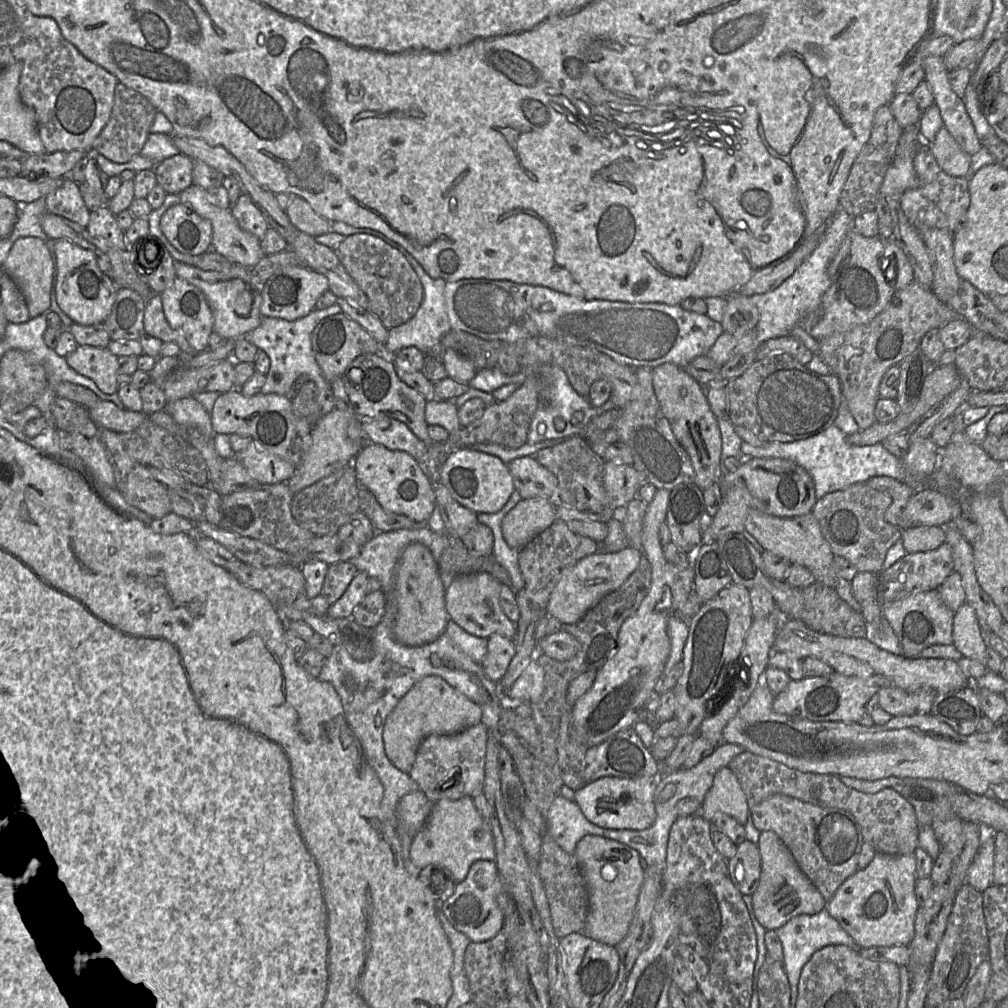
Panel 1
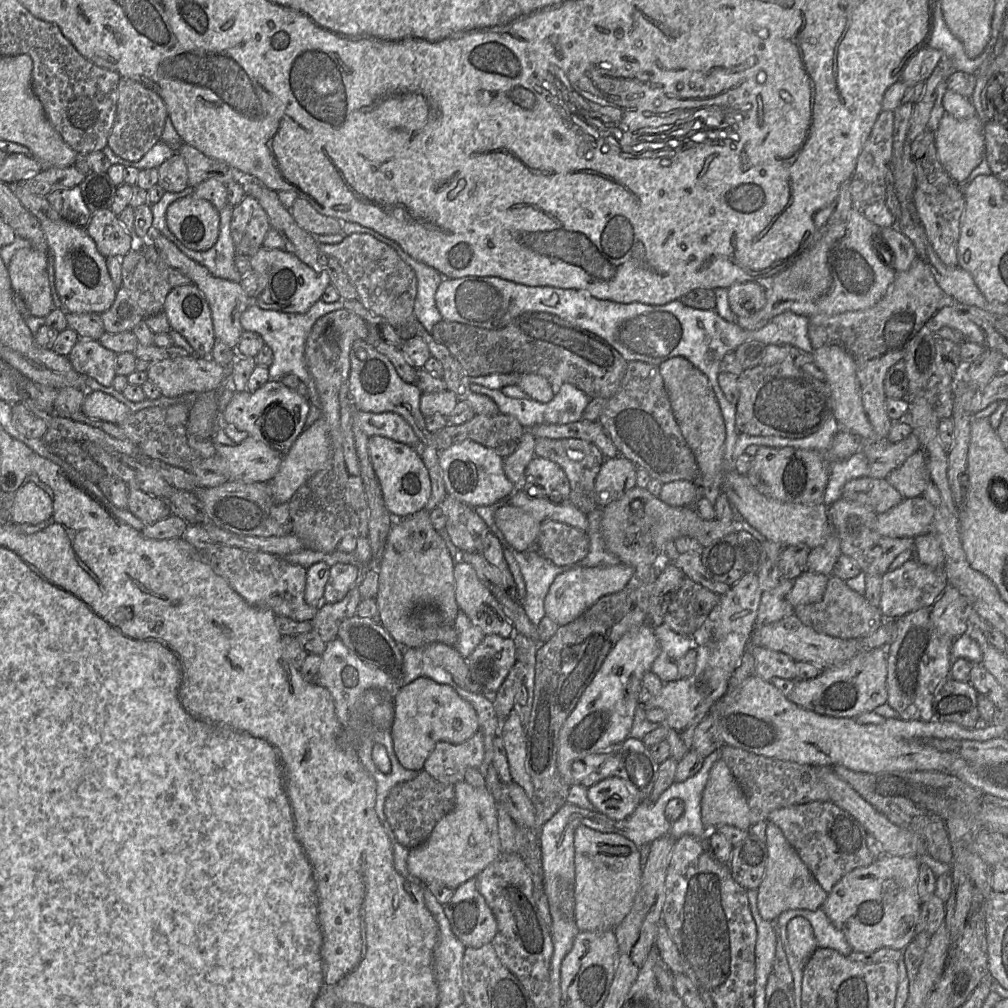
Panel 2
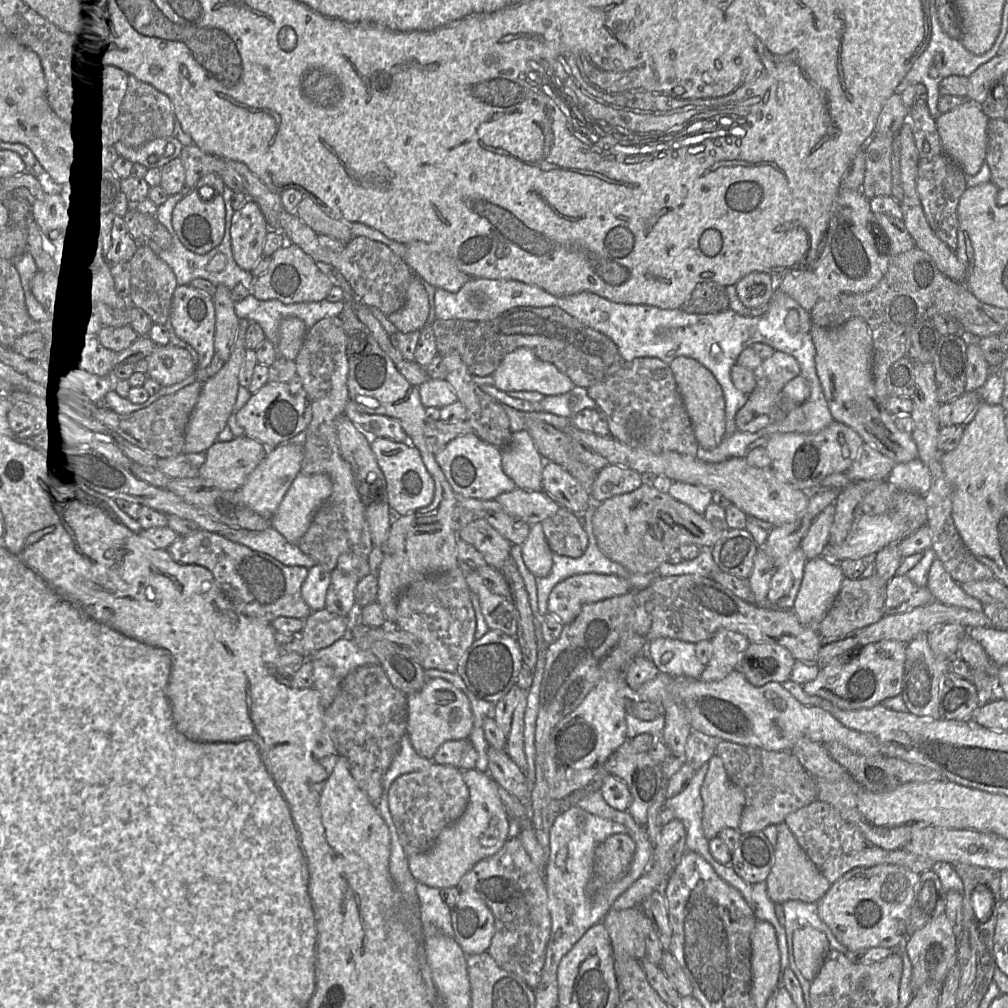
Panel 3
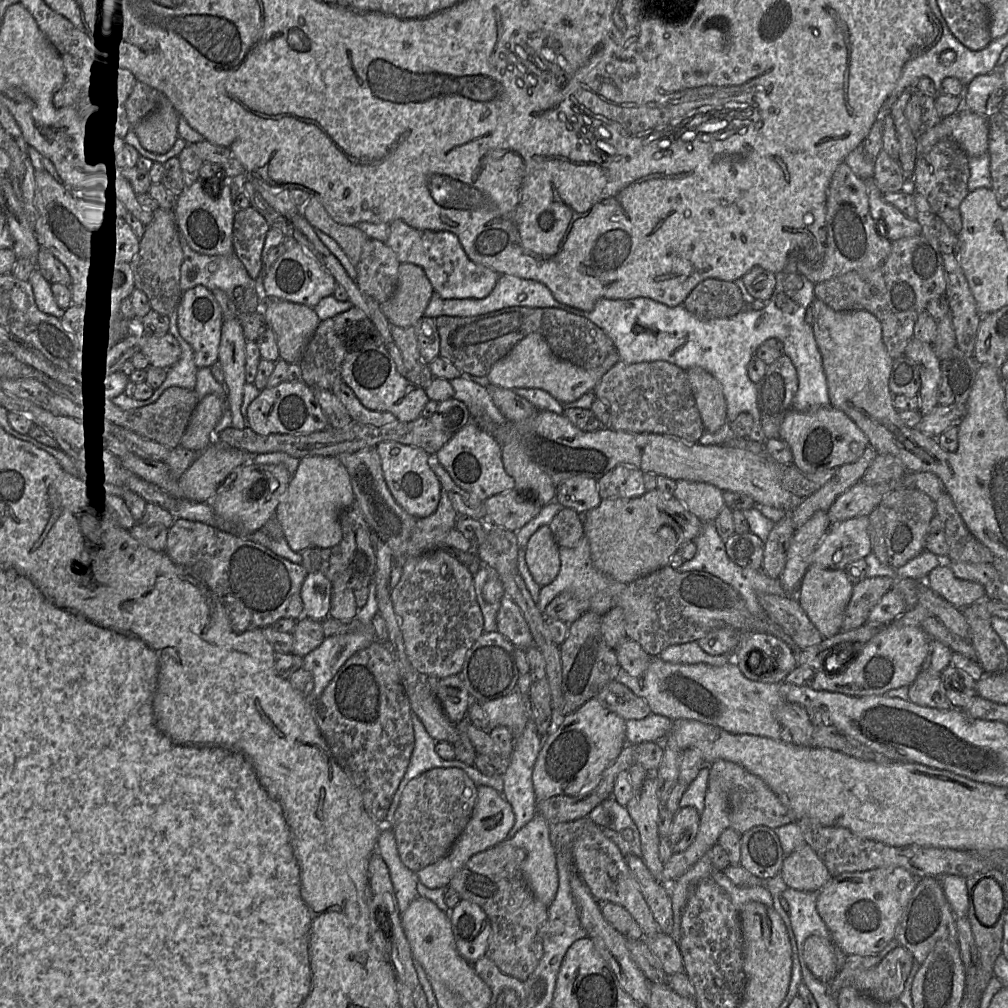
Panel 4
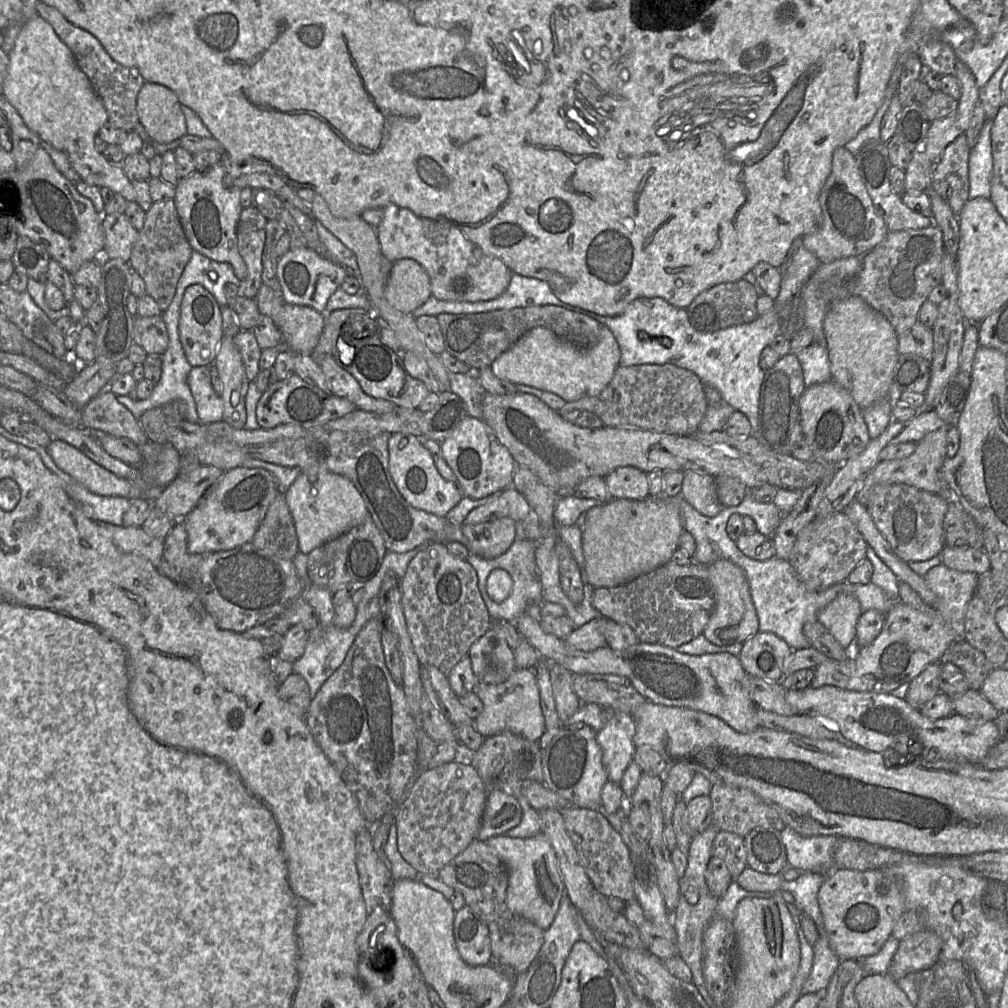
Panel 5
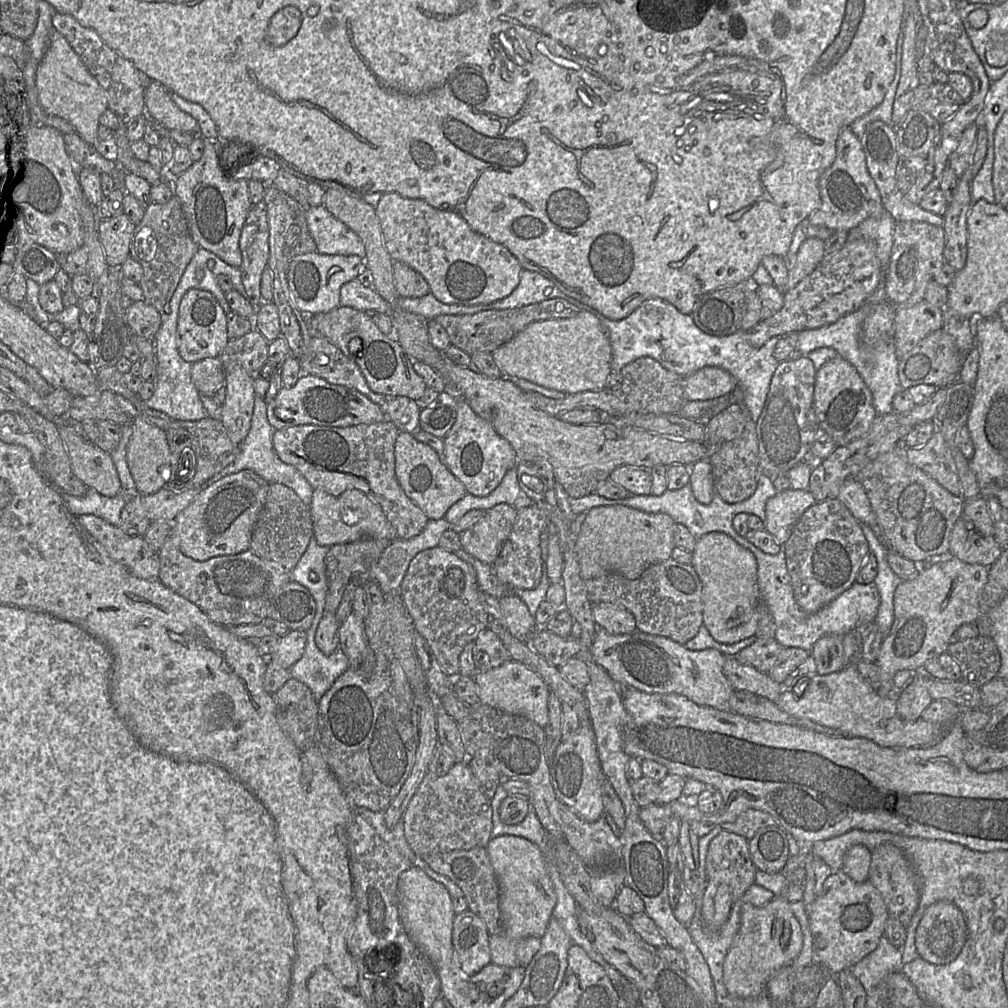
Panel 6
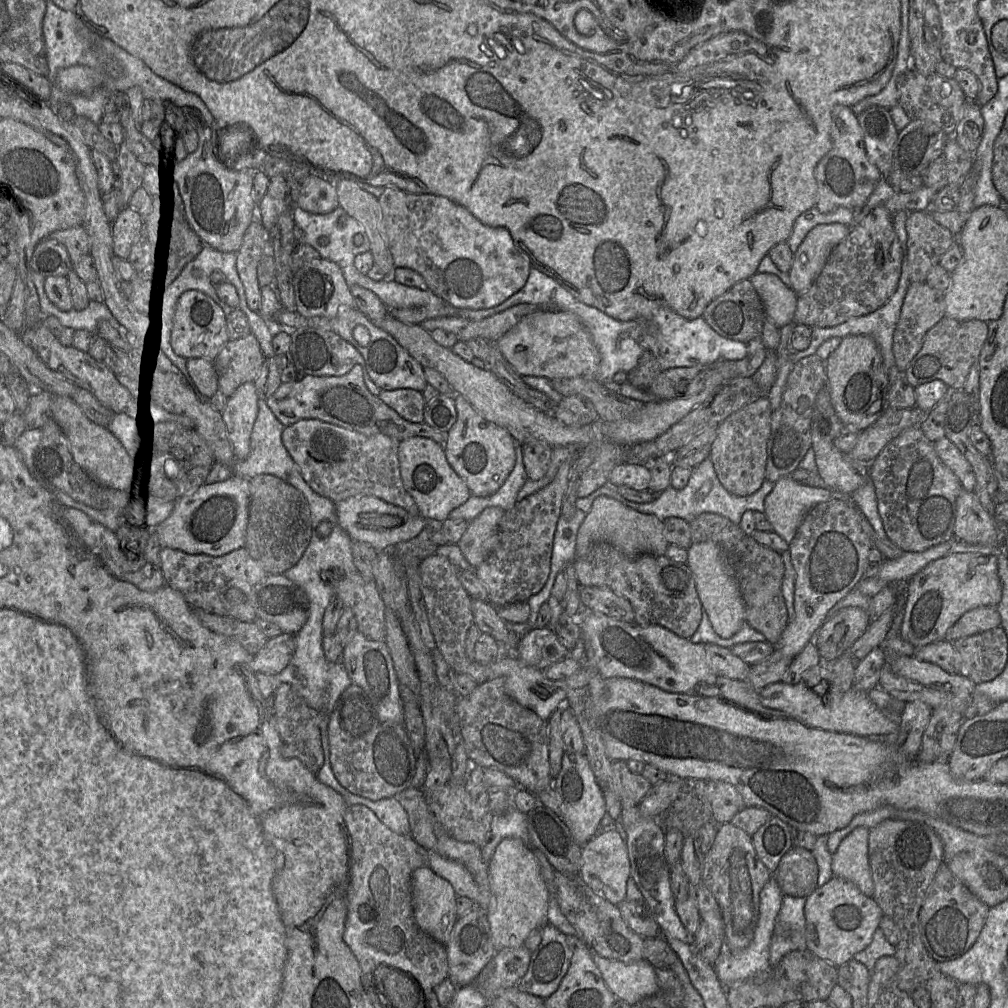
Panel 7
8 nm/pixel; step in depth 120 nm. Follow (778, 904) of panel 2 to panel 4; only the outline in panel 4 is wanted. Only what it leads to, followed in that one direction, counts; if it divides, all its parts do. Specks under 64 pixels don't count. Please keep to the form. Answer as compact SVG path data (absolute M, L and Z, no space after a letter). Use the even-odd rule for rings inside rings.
M801 844L785 856L779 875L788 888L819 891L832 878L827 867L807 844Z

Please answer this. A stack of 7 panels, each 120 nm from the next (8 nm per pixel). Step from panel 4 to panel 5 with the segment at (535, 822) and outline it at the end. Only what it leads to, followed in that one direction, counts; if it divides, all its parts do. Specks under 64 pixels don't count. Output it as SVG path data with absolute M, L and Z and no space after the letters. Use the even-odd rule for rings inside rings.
M543 833L531 838L499 835L486 841L489 849L505 864L508 872L506 903L510 911L547 930L555 919L565 895L555 852Z

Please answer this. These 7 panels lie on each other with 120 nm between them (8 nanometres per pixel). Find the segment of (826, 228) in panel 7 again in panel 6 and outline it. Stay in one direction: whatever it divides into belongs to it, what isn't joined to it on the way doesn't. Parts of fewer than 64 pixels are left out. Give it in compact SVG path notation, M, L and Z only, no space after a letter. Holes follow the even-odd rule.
M818 237L807 238L799 247L795 266L788 271L786 290L794 288L811 274L825 256L825 242Z

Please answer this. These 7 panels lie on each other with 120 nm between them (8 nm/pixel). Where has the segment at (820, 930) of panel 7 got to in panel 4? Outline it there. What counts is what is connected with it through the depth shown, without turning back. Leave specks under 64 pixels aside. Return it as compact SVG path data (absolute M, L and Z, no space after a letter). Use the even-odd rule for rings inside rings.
M901 867L842 873L820 890L817 911L846 955L878 954L892 939L918 878Z

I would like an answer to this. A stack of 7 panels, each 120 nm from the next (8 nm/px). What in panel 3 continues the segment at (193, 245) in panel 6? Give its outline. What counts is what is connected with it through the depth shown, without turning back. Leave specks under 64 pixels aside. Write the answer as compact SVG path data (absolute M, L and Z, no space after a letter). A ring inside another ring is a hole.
M140 241L135 254L128 262L130 270L129 298L132 304L143 310L154 324L164 325L169 320L173 293L178 286L176 276L169 265L150 247Z

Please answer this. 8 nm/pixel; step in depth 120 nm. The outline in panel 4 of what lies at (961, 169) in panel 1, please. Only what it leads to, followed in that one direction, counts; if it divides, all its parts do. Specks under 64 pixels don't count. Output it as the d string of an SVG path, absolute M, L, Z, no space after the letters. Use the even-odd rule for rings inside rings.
M962 106L956 112L957 123L950 138L954 140L968 157L978 157L988 152L988 118Z

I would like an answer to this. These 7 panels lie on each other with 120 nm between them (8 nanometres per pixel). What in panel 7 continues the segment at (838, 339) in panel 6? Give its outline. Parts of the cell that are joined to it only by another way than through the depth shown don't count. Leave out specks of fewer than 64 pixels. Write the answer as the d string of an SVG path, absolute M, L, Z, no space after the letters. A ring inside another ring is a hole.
M904 257L903 263L902 263L902 273L901 273L901 277L900 277L897 289L895 290L893 295L888 299L886 303L884 303L877 310L869 314L852 318L850 320L847 320L833 327L824 327L824 328L812 327L813 331L810 337L810 345L804 351L789 352L788 359L795 363L798 360L811 356L817 351L818 347L824 341L832 337L844 338L849 335L867 335L867 336L872 337L875 340L879 348L879 351L882 356L884 368L889 377L889 384L891 384L896 379L896 377L900 375L900 371L896 366L894 355L892 352L892 345L893 345L894 331L895 331L895 328L899 319L900 310L901 310L909 285L910 285L909 269L908 269L908 264Z

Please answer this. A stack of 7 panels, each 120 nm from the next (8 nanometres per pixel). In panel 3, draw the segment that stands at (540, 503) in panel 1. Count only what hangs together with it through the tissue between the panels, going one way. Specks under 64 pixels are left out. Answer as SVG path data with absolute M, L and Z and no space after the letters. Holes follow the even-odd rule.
M457 496L457 503L471 511L475 518L487 521L512 545L522 545L529 535L530 524L510 515L496 500Z

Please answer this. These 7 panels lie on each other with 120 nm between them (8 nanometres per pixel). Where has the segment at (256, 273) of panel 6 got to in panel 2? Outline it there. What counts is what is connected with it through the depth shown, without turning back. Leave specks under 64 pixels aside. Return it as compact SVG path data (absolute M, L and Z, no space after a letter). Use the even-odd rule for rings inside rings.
M246 194L243 200L232 208L230 230L236 255L246 257L254 255L262 247L264 238L270 228L271 225L265 210L254 197Z

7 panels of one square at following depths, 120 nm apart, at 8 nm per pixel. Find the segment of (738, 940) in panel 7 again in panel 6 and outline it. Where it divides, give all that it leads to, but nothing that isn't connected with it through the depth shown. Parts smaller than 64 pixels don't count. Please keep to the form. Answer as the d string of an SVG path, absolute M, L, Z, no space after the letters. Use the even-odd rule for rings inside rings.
M722 830L710 841L706 855L706 878L727 884L732 903L754 884L756 871L745 837Z

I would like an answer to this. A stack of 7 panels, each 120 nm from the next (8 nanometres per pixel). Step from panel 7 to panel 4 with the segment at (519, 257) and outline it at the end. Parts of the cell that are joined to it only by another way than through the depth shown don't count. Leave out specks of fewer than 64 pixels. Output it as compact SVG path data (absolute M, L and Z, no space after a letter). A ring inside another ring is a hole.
M402 220L390 223L389 229L390 234L385 244L394 251L398 261L420 266L434 291L442 298L484 298L496 286L499 274L491 268L471 261L458 237L452 232L418 230Z

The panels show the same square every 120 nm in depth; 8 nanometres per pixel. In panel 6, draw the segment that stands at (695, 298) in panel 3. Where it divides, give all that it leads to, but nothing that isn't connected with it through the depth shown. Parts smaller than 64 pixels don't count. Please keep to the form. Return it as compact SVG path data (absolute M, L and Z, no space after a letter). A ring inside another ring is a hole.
M751 277L735 285L707 292L697 300L690 315L695 324L710 335L728 336L747 332L762 320L762 302L758 287Z

